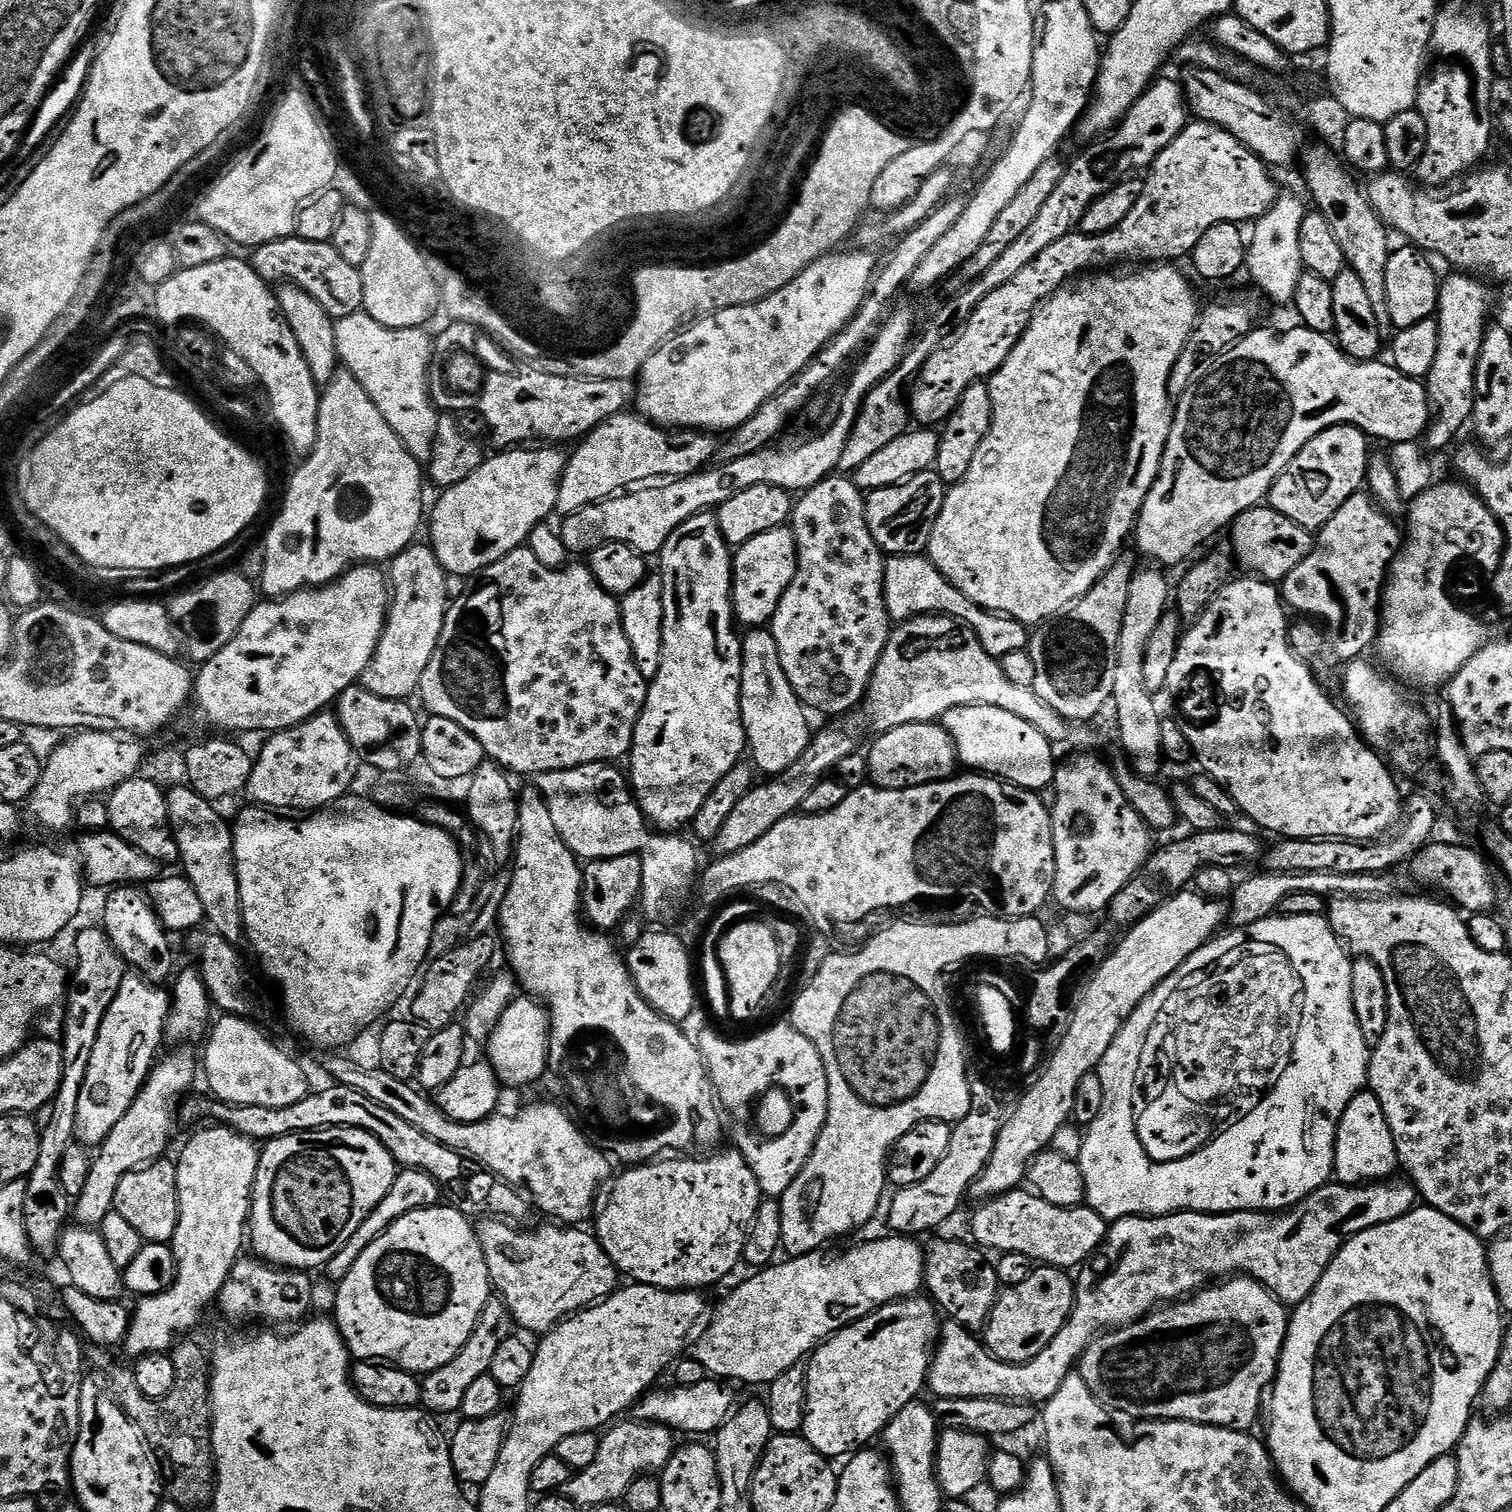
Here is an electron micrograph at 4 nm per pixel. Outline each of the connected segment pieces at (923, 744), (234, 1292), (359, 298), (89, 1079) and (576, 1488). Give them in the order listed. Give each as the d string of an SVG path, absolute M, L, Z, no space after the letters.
M943 723L907 724L881 732L875 737L872 749L867 749L868 780L877 788L913 788L951 780L958 772L958 757L954 738Z
M259 1258L251 1259L237 1260L230 1270L218 1297L221 1314L228 1320L265 1320L268 1326L292 1326L303 1321L312 1308L312 1280L308 1277L311 1275L304 1270L278 1268Z
M293 234L286 240L262 244L251 253L250 263L256 273L269 282L287 282L306 290L314 302L322 305L336 320L363 309L363 282L360 269L350 266L334 250L332 243L310 242Z
M129 975L121 982L121 988L113 1000L113 1004L102 1019L98 1038L94 1042L94 1054L90 1054L90 1062L86 1066L86 1082L82 1086L82 1094L78 1094L78 1114L76 1115L75 1139L85 1146L98 1146L118 1126L122 1114L130 1110L134 1098L140 1092L140 1087L148 1078L157 1063L156 1051L160 1043L165 1043L164 1022L168 1018L170 996L167 991L157 990L155 987L146 986L139 975Z
M624 1422L613 1423L600 1436L598 1454L594 1462L590 1462L590 1466L579 1469L564 1483L563 1496L581 1510L587 1510L587 1508L596 1510L602 1504L623 1501L631 1483L645 1474L659 1473L676 1452L678 1440L675 1438L677 1437L672 1429L665 1425L643 1422L620 1423Z

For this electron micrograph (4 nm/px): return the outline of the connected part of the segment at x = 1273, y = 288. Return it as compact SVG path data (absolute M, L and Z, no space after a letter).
M1277 195L1274 206L1266 210L1259 220L1255 221L1256 228L1250 232L1246 244L1246 272L1252 275L1252 280L1276 304L1291 305L1295 298L1298 282L1306 269L1302 262L1302 249L1298 243L1298 230L1302 230L1302 218L1306 205L1296 196Z

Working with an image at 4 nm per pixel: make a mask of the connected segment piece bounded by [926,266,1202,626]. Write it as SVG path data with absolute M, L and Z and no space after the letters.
M1144 266L1141 272L1124 272L1128 270L1100 270L1095 274L1084 274L1079 278L1067 283L1064 287L1059 288L1050 299L1044 301L1037 308L1032 320L1028 324L1028 329L1022 334L1022 338L1014 346L1014 350L1010 350L1010 358L1006 358L1006 362L1002 362L1002 366L987 381L990 390L990 402L992 403L992 421L990 422L990 430L986 434L986 438L982 438L982 446L978 446L978 454L974 454L974 462L970 462L970 470L966 470L966 478L962 478L962 482L951 485L947 489L944 497L944 505L938 514L938 518L932 527L930 534L930 542L928 543L927 557L932 564L938 569L943 576L946 577L952 585L962 594L966 594L966 598L970 598L978 606L987 608L989 612L994 612L1002 616L1009 616L1018 622L1029 626L1040 626L1045 622L1051 621L1053 618L1059 617L1061 613L1072 607L1077 600L1081 600L1088 591L1096 585L1096 583L1104 577L1104 572L1111 564L1114 563L1117 556L1121 555L1124 539L1133 535L1136 526L1136 517L1140 515L1142 506L1146 502L1146 498L1150 494L1150 490L1154 486L1154 482L1158 478L1158 470L1162 462L1162 454L1166 450L1166 442L1170 438L1170 430L1172 429L1172 417L1174 409L1168 401L1170 389L1168 387L1168 379L1172 373L1174 362L1182 354L1182 350L1186 346L1186 342L1192 336L1193 330L1196 328L1196 317L1200 315L1201 305L1196 305L1196 292L1192 289L1192 284L1179 272L1176 266Z

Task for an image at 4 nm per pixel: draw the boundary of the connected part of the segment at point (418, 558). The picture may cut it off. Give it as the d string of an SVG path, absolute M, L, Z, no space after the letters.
M413 542L403 548L386 568L386 579L390 589L388 617L384 623L382 638L378 638L374 658L370 658L358 681L360 687L370 690L370 694L378 694L378 698L408 700L415 697L420 690L422 674L426 674L426 666L430 666L430 658L434 658L434 650L438 650L438 638L442 638L442 626L450 603L446 594L446 573L431 547L427 543L420 543Z

